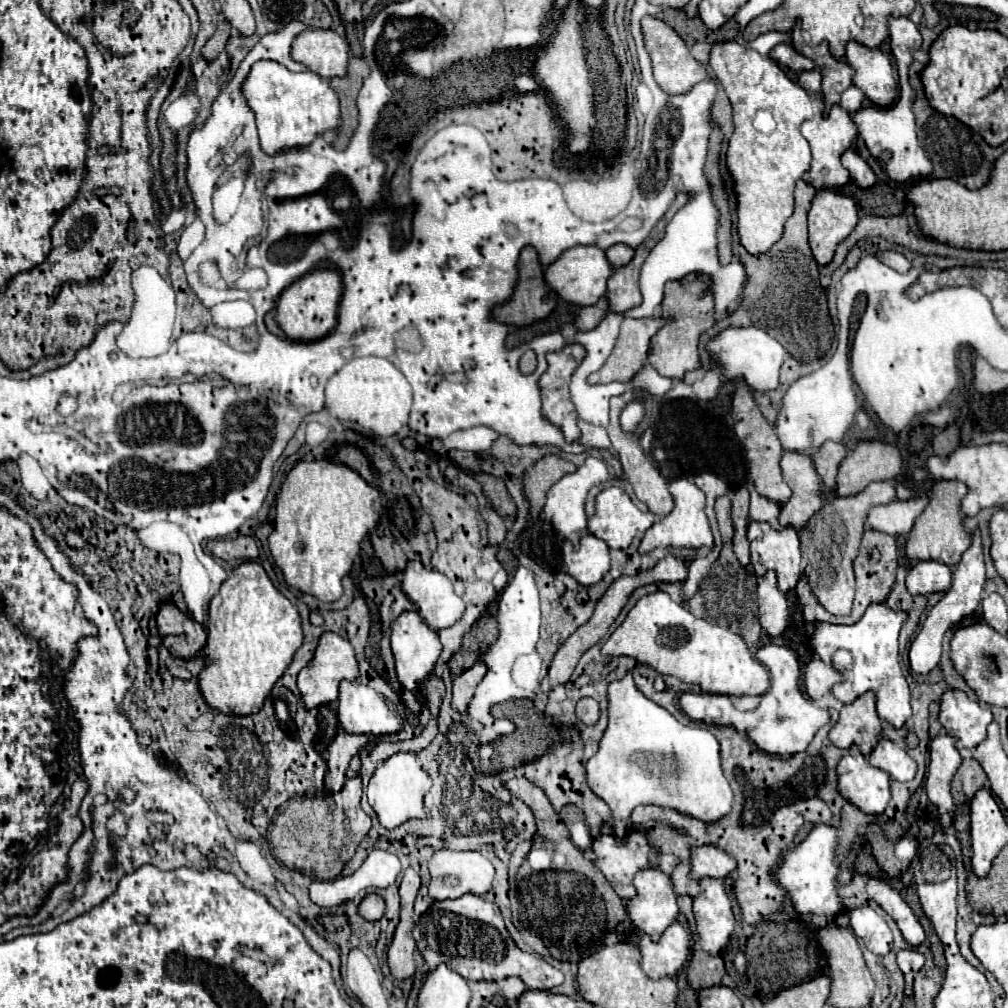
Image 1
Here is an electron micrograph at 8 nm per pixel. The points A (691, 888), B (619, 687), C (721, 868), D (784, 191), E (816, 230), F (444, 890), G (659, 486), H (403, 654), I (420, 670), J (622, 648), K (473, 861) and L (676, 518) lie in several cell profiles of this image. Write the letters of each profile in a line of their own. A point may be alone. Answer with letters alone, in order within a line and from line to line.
A
B
C
D
E
F K
G
H I
J
L

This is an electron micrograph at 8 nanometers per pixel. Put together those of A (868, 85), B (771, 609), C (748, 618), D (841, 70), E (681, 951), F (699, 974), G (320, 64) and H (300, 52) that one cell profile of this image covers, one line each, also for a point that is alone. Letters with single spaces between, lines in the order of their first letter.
A
B
C
D
E
F
G H

